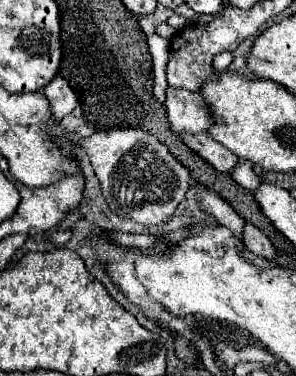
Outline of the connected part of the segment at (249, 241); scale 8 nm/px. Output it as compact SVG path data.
M246 224L244 228L244 244L248 250L252 250L254 254L272 260L276 256L276 250L272 246L272 242L254 226L254 224Z

